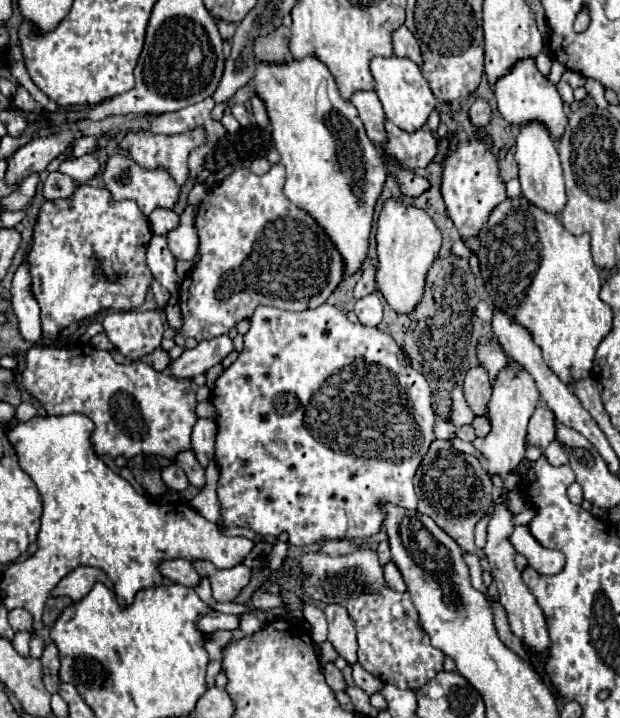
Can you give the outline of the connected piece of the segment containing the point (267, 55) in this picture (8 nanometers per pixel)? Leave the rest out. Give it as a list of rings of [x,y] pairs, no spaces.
[[[280,25],[268,35],[262,35],[254,41],[254,55],[258,61],[270,61],[270,63],[282,63],[290,61],[292,53],[288,49],[290,29]]]

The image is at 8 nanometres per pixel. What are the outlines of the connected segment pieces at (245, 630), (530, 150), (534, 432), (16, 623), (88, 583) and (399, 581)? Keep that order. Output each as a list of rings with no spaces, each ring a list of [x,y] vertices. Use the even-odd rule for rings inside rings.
[[[244,613],[242,619],[240,619],[240,629],[238,629],[238,631],[240,631],[242,635],[254,635],[254,633],[258,633],[264,625],[266,625],[264,619],[258,619],[254,613]]]
[[[532,121],[532,123],[522,125],[520,135],[516,139],[516,161],[520,167],[518,177],[520,177],[520,185],[522,185],[522,195],[536,207],[558,215],[566,205],[564,175],[562,175],[556,141],[552,139],[552,135],[548,133],[548,127],[544,123]]]
[[[538,405],[528,425],[528,443],[546,449],[556,439],[556,417],[546,405]]]
[[[12,609],[8,621],[14,631],[32,631],[34,627],[34,617],[26,609]]]
[[[80,567],[66,575],[50,593],[50,597],[68,597],[70,603],[84,599],[96,583],[103,583],[108,588],[113,587],[113,583],[108,579],[104,571],[92,569],[92,567]]]
[[[390,561],[386,567],[384,567],[384,579],[386,579],[386,585],[390,587],[390,589],[396,589],[396,591],[408,591],[408,587],[406,587],[406,583],[404,583],[404,579],[402,579],[402,573],[400,573],[400,569],[396,567],[396,563],[394,561]]]

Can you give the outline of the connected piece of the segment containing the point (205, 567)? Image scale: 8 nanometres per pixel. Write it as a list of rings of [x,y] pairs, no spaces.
[[[194,561],[194,565],[200,573],[204,573],[204,577],[210,577],[212,597],[220,603],[232,603],[248,585],[252,575],[252,571],[244,565],[236,565],[232,569],[216,569],[208,561]]]

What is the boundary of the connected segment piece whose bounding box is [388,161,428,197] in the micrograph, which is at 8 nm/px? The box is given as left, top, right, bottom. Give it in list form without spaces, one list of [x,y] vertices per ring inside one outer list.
[[[388,161],[388,171],[398,177],[404,195],[418,197],[420,193],[424,193],[424,189],[428,189],[428,181],[426,181],[424,177],[418,177],[418,175],[414,175],[414,173],[402,169],[402,167],[396,165],[396,163],[390,163],[390,161]]]

